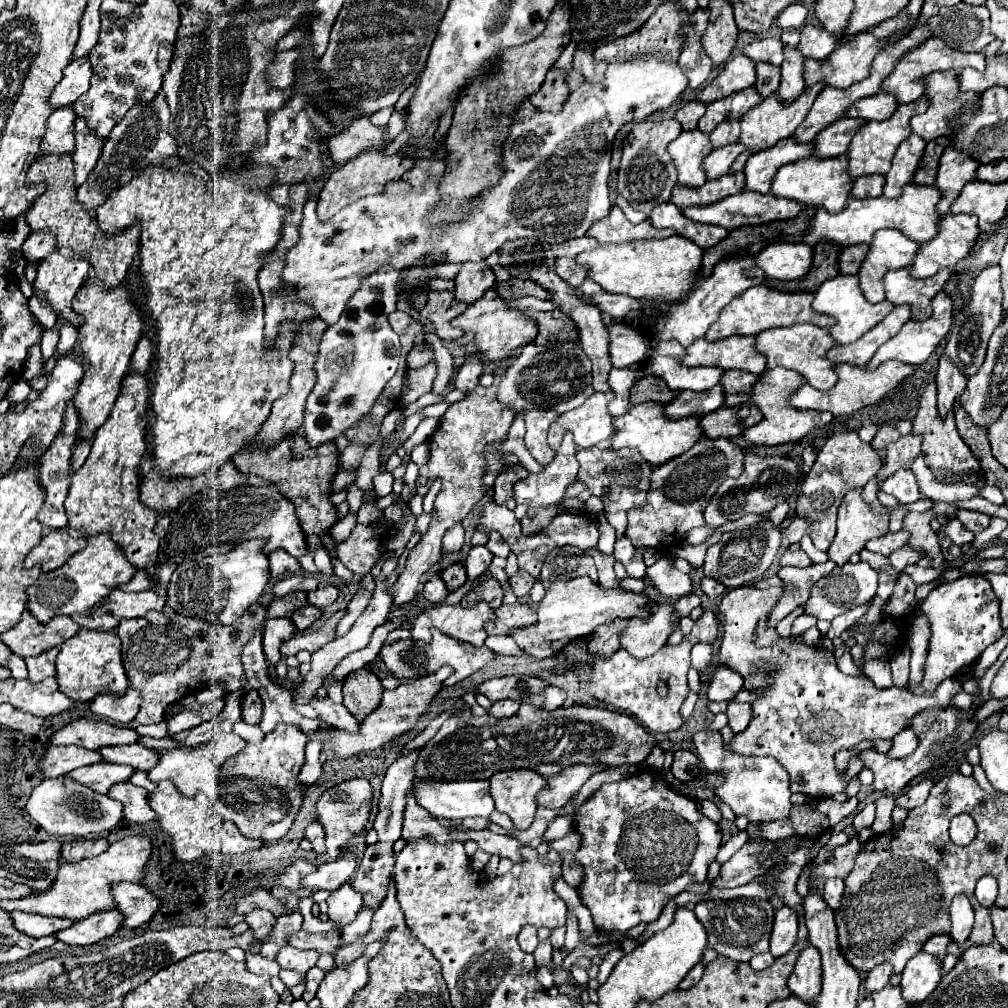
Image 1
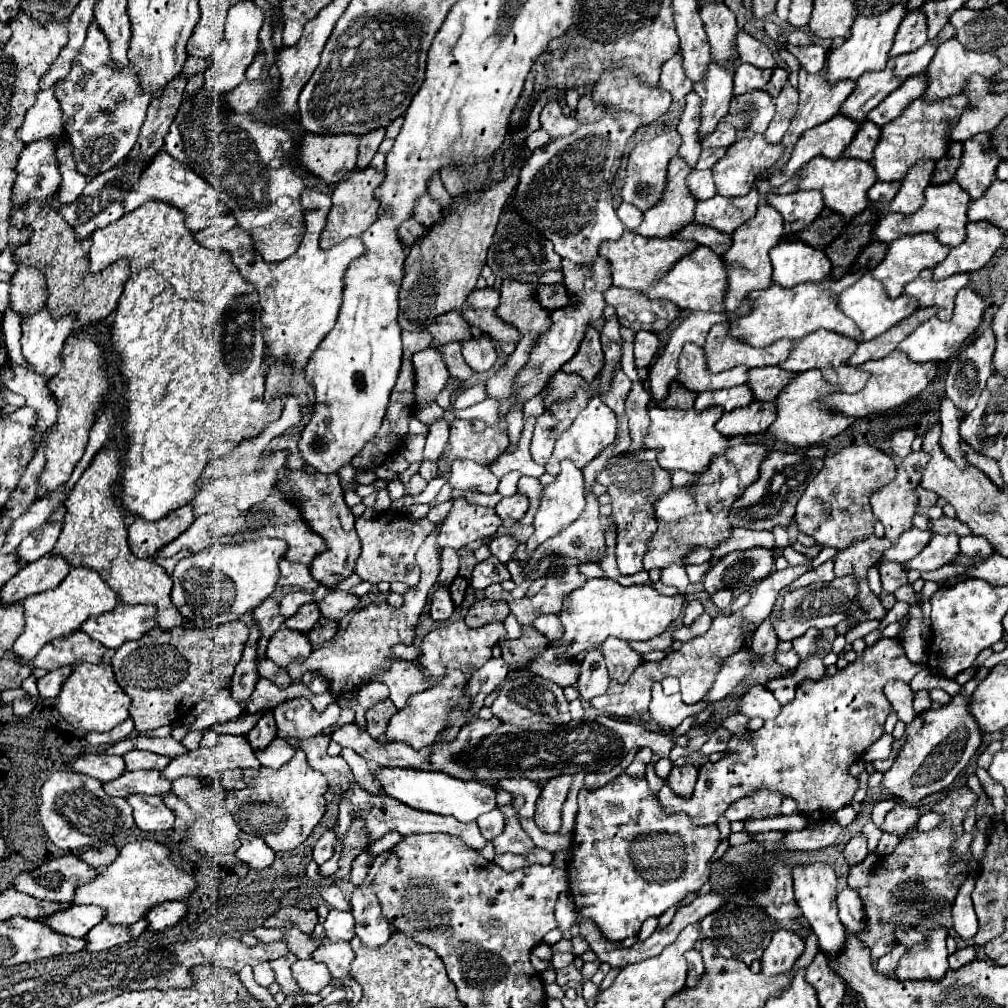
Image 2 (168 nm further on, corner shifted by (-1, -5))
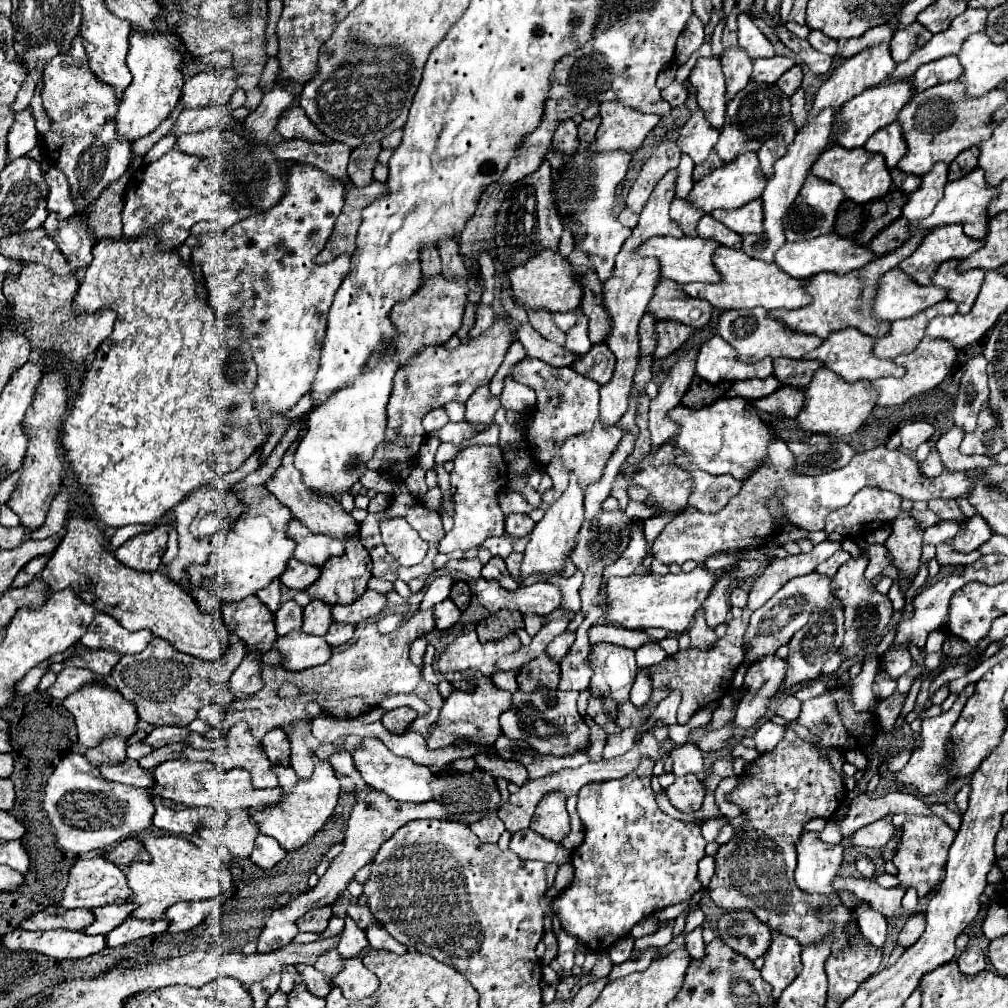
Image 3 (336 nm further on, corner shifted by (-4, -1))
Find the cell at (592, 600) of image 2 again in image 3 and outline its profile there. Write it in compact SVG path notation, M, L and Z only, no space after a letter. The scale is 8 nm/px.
M696 567L690 573L668 573L668 575L628 575L628 577L610 577L608 579L608 597L610 603L606 605L608 617L614 621L614 625L626 627L626 629L640 629L640 627L662 627L674 635L680 635L688 631L688 625L692 623L696 611L706 601L708 593L712 591L712 585L718 581L718 575Z

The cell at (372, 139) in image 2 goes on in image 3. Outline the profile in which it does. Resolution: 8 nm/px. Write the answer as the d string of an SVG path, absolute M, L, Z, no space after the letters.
M372 143L368 147L358 147L350 153L348 177L356 187L364 187L372 181L372 169L376 165L376 157L380 153L380 145Z

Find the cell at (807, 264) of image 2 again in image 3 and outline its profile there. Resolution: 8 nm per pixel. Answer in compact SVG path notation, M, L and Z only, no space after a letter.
M828 233L828 235L818 235L814 239L802 239L802 241L794 241L794 243L784 243L778 251L776 251L776 265L786 271L792 277L804 279L804 277L812 277L820 271L834 271L838 275L862 269L864 265L868 265L870 261L874 261L876 255L866 247L866 245L858 245L856 239L850 237L840 237L836 233Z

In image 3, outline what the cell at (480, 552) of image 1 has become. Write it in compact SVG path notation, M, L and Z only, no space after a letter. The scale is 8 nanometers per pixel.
M492 557L492 559L488 561L488 565L484 565L484 569L482 569L482 577L488 579L488 581L490 581L490 579L496 579L496 581L500 581L502 587L506 587L506 589L510 589L510 591L516 591L516 589L520 587L520 583L508 573L506 563L504 563L502 557Z

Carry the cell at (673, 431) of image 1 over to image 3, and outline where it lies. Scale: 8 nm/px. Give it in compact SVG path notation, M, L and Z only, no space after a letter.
M718 399L716 403L700 409L676 407L670 411L670 419L680 425L678 441L674 443L686 455L678 457L678 465L684 471L706 471L710 475L730 473L734 479L744 481L756 471L768 453L768 445L776 441L776 433L766 425L758 411L744 399Z

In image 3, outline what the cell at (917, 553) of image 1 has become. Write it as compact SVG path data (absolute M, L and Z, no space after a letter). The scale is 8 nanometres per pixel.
M976 515L966 521L964 531L960 531L950 541L950 545L960 553L970 553L970 551L978 549L980 545L984 545L984 541L988 541L992 535L994 535L994 531L990 529L990 525L980 515Z

